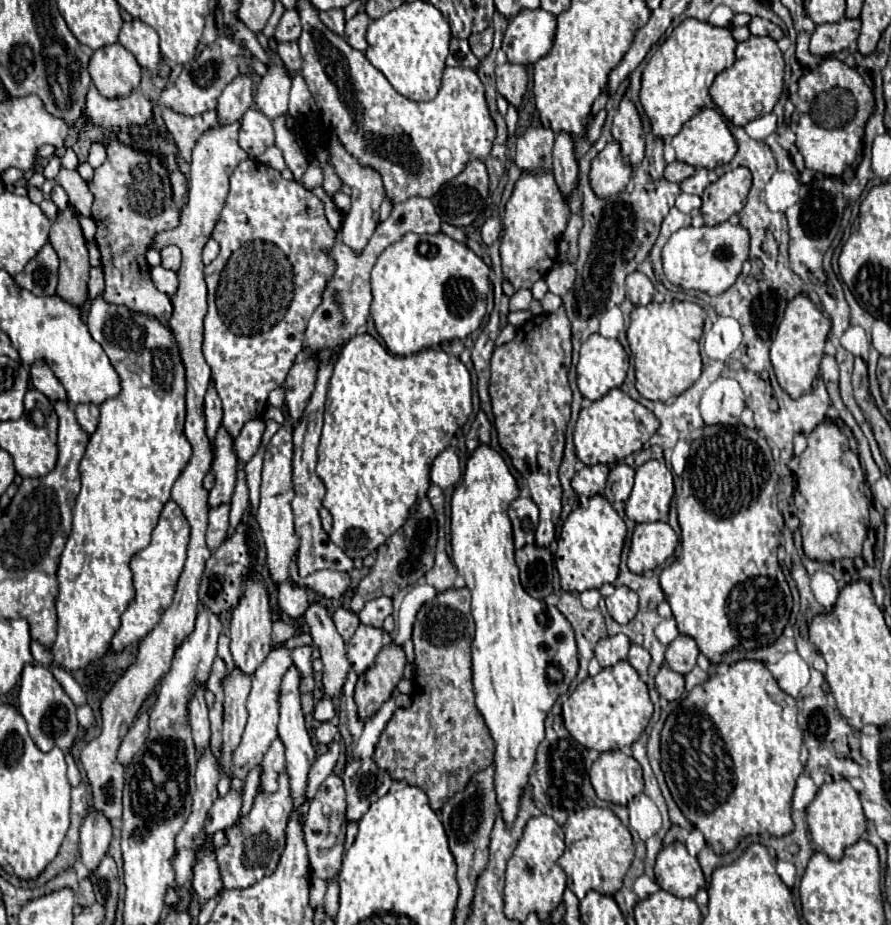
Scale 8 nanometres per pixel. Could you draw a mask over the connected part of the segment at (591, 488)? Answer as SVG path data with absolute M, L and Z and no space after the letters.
M605 464L585 466L583 470L579 470L579 472L575 474L575 478L571 480L571 486L573 486L573 490L575 490L577 494L581 494L581 496L603 494L607 474L609 474L609 466L605 466Z

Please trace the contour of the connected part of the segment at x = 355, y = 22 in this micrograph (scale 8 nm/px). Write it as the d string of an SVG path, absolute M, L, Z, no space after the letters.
M361 10L361 12L357 12L357 14L345 24L345 40L347 40L353 48L357 48L357 50L361 50L361 52L367 50L365 32L367 32L369 22L371 22L369 16Z

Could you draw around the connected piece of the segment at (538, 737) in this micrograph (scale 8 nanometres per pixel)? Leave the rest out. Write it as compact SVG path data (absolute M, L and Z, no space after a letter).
M479 444L469 454L463 480L455 486L451 496L451 558L471 590L471 614L475 618L475 636L471 642L473 686L477 694L475 704L495 740L495 788L501 816L507 826L511 826L517 816L521 792L527 786L527 776L535 764L535 750L545 734L545 716L555 700L567 692L579 668L575 636L567 618L563 618L555 606L549 608L545 602L531 598L519 582L513 530L507 514L507 508L515 498L519 498L519 488L503 456L491 446Z

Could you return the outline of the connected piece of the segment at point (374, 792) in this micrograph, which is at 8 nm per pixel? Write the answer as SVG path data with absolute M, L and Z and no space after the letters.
M355 758L347 764L343 782L347 790L347 820L361 820L369 806L389 792L395 780L385 770L379 770L373 758Z

